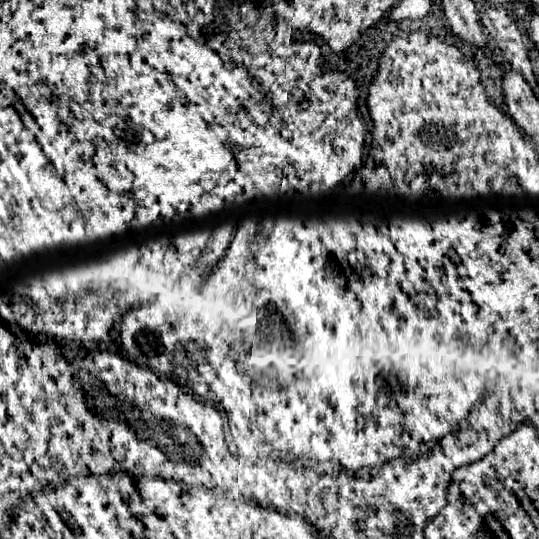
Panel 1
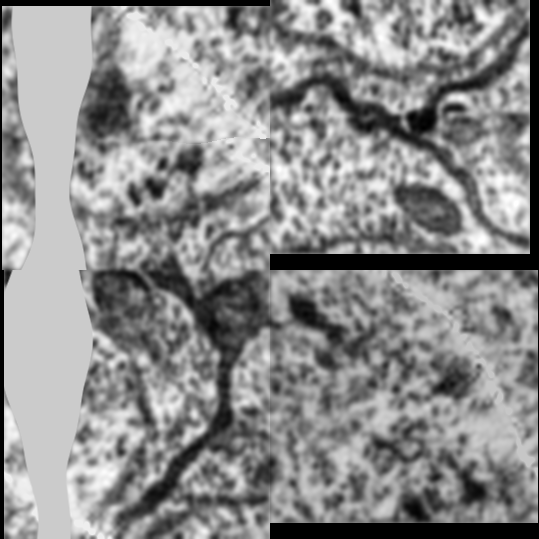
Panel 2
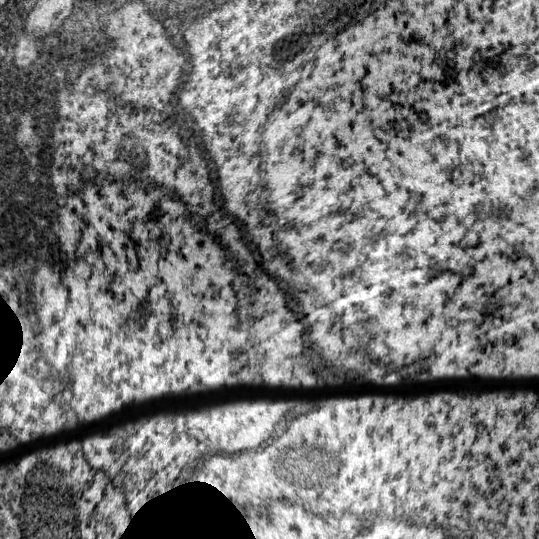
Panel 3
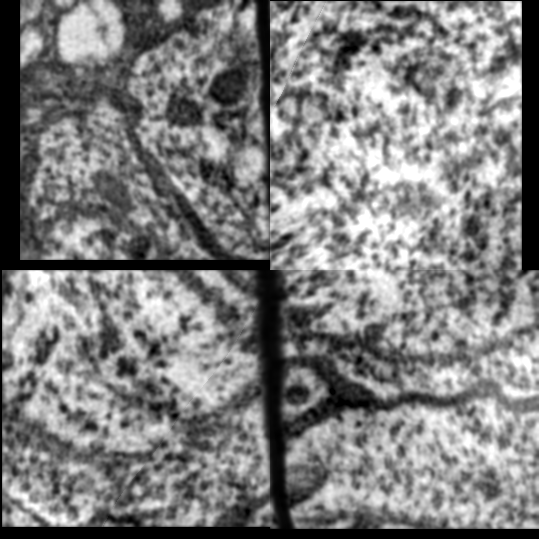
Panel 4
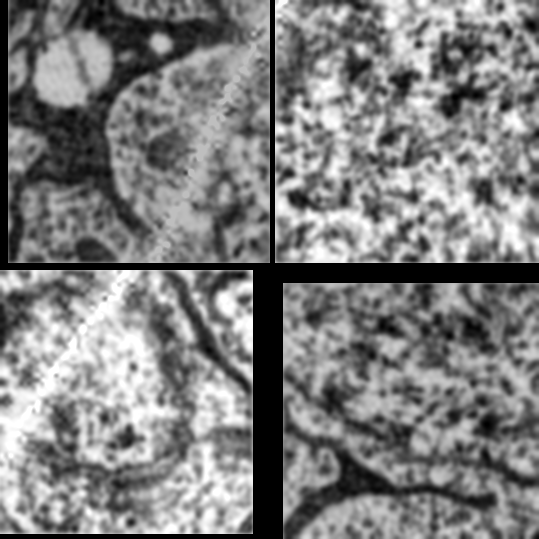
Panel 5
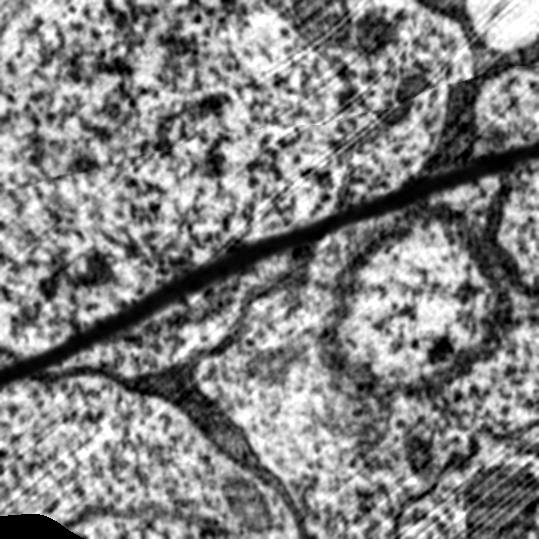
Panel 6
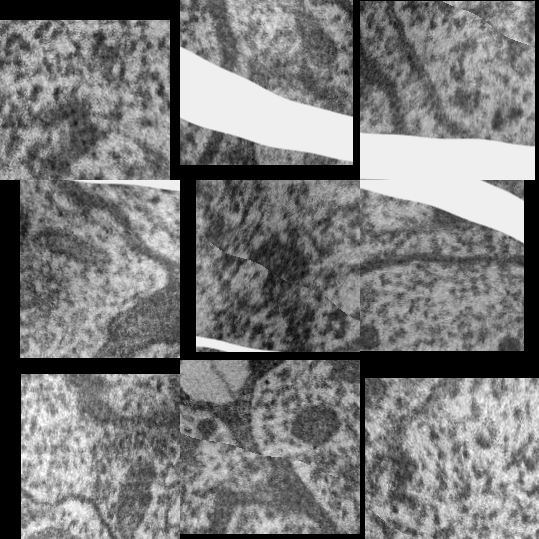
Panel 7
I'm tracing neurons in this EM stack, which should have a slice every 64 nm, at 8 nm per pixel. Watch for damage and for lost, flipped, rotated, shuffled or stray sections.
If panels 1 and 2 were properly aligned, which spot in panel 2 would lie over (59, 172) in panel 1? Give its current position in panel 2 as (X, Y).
(382, 416)

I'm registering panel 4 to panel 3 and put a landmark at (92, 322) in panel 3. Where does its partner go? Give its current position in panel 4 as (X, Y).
(39, 352)

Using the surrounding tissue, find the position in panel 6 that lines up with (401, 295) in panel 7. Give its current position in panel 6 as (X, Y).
(94, 423)

